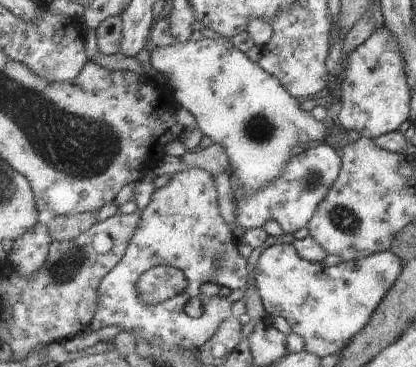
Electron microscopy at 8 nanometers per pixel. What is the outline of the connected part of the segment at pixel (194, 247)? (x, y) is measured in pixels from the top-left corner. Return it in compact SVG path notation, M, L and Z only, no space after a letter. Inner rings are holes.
M201 168L177 172L166 186L153 192L149 204L141 213L141 222L125 258L102 279L100 304L89 331L119 326L124 331L138 332L154 347L198 349L217 334L225 320L232 317L232 304L246 296L246 278L250 272L248 260L240 256L239 243L232 234L231 226L222 216L214 177ZM214 260L220 261L217 271L214 270ZM154 267L182 270L189 280L187 289L169 301L145 305L138 298L136 283L142 274ZM208 282L229 288L230 295L206 296L200 292L200 286ZM190 298L198 298L203 306L203 314L198 318L191 318L184 312L184 304Z

